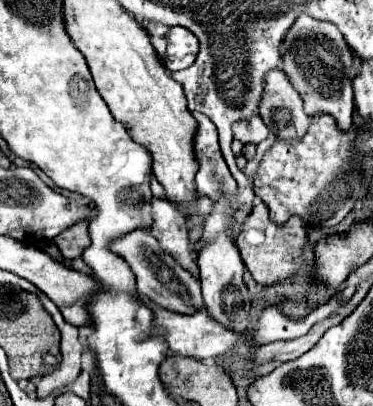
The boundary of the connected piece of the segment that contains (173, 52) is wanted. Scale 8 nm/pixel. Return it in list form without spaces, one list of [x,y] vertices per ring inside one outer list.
[[[171,27],[169,33],[165,35],[165,39],[167,39],[165,55],[159,57],[161,63],[165,65],[165,69],[179,71],[179,69],[189,67],[199,51],[197,37],[191,31],[187,31],[185,27]]]

